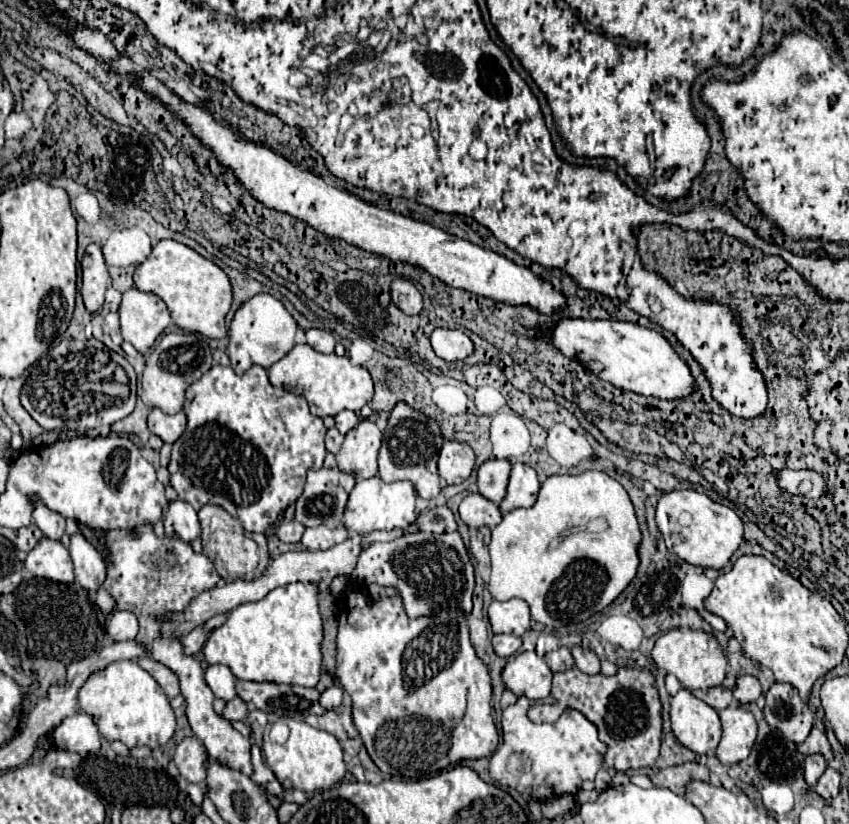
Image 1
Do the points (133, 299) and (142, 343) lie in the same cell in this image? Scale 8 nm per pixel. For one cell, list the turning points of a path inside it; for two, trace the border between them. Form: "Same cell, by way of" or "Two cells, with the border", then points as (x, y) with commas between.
Same cell, by way of (133, 321)

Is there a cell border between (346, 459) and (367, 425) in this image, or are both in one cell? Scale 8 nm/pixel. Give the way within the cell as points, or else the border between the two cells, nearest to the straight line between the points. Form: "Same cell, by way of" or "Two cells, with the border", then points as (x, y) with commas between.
Same cell, by way of (350, 455)

